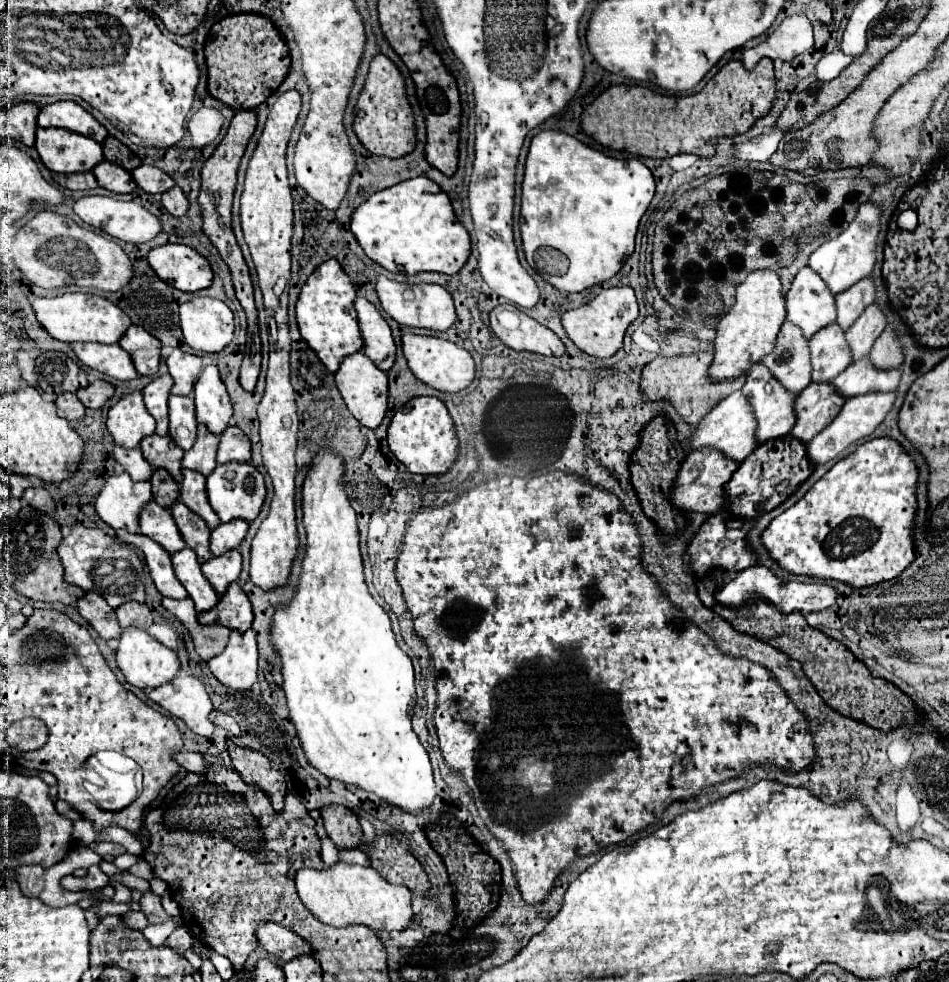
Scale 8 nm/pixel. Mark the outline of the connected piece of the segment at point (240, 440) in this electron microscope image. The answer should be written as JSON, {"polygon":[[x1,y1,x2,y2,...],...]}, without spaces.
{"polygon":[[229,426,229,428,219,436,217,464,249,462,249,458,251,458,249,438,247,438,237,426]]}

